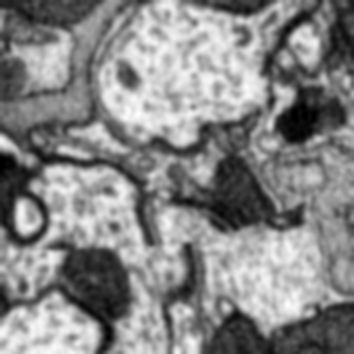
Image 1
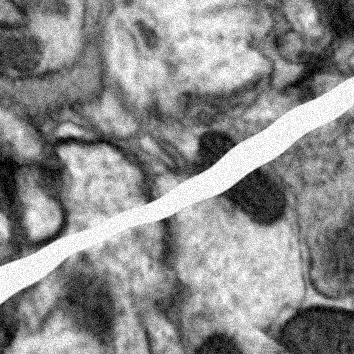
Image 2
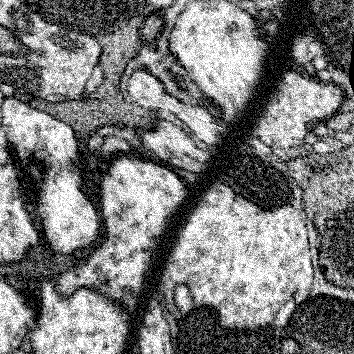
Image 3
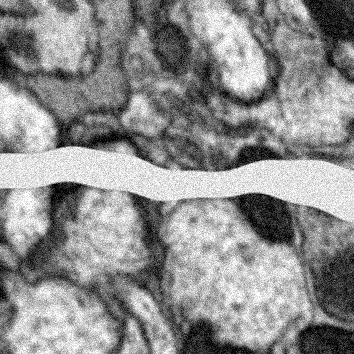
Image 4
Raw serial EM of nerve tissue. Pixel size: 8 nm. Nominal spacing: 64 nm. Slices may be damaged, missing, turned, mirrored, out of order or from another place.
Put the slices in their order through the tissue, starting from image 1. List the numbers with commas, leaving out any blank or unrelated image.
1, 2, 3, 4

